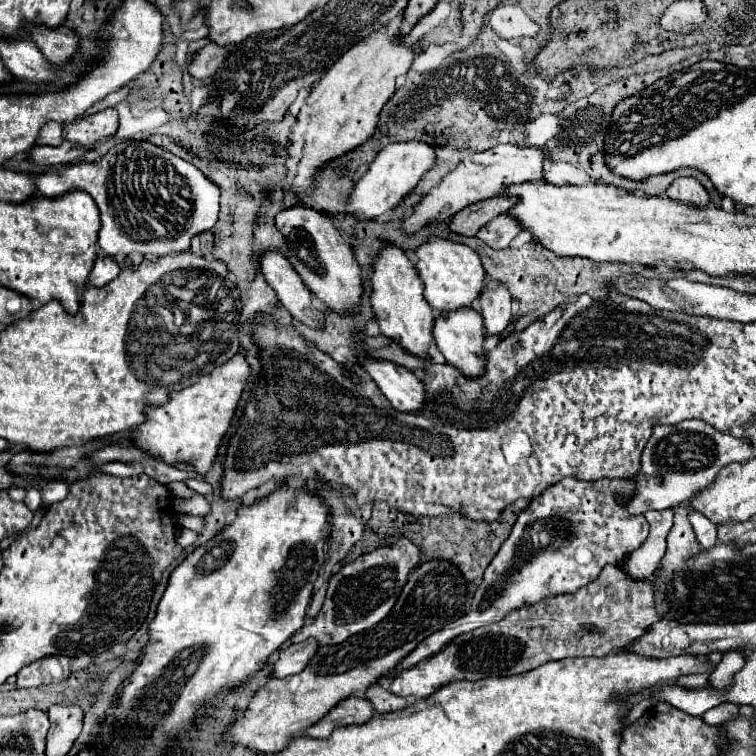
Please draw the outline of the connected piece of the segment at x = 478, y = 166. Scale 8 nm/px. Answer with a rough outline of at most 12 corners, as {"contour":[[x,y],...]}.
{"contour":[[544,148],[464,158],[404,220],[414,232],[508,184],[544,182]]}

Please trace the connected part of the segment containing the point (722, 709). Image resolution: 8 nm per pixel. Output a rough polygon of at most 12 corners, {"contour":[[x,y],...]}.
{"contour":[[718,704],[704,712],[704,722],[720,726],[738,718],[736,704]]}

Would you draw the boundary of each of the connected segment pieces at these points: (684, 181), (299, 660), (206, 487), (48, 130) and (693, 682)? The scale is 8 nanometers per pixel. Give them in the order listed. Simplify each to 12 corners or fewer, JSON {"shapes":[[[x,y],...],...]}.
{"shapes":[[[676,178],[668,198],[706,206],[710,194],[694,178]],[[314,638],[280,652],[274,676],[286,678],[302,672],[318,652]],[[184,480],[188,488],[202,496],[212,494],[212,486],[204,480]],[[56,122],[42,126],[38,144],[60,146],[62,126]],[[710,673],[681,676],[675,682],[684,688],[701,688]]]}

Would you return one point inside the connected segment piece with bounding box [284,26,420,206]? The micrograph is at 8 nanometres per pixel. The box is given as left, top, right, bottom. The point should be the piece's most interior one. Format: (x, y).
(341, 113)

